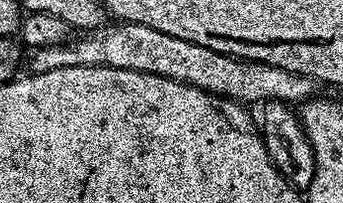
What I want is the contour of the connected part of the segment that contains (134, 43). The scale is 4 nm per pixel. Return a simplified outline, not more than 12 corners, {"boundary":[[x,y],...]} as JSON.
{"boundary":[[121,22],[34,49],[28,73],[110,66],[242,104],[304,104],[313,79]]}

